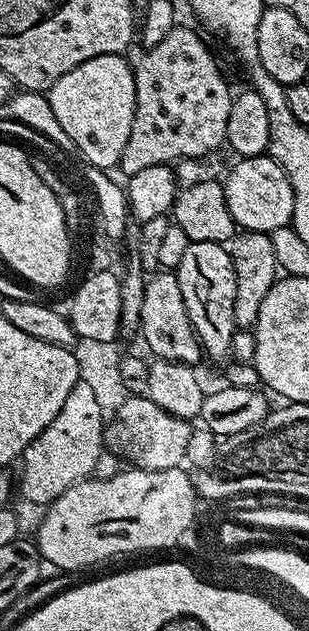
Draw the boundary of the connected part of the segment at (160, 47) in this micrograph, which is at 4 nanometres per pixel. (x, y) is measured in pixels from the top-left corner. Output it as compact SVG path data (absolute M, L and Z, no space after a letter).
M178 23L160 43L147 48L142 54L144 55L139 59L138 65L136 61L133 66L136 87L134 118L120 162L120 169L123 169L127 178L136 175L136 171L144 171L144 167L173 166L189 157L199 157L221 150L228 131L229 111L234 103L230 85L226 82L213 51L202 42L202 37L196 30L185 29L182 23Z

